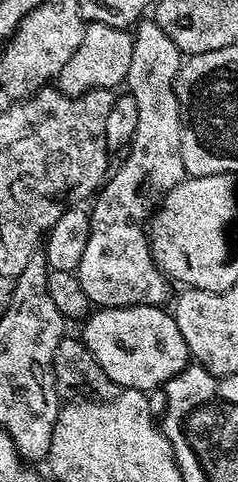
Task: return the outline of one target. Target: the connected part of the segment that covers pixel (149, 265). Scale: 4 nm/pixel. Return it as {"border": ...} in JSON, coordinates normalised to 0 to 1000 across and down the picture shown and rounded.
{"border":[[[601,37],[555,71],[555,135],[538,135],[525,178],[584,226],[580,261],[525,315],[529,332],[500,342],[496,357],[487,346],[391,415],[370,508],[319,564],[382,631],[416,639],[655,637],[718,618],[718,581],[685,571],[630,531],[622,448],[702,392],[786,369],[773,326],[756,317],[765,228],[731,191],[731,166],[748,162],[773,116],[739,85],[723,85],[643,37]]]}

